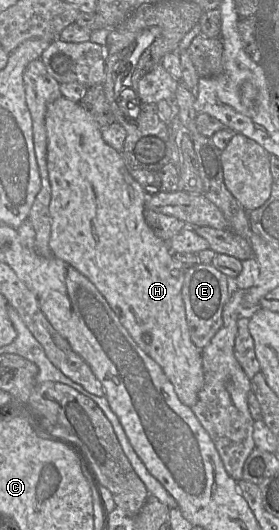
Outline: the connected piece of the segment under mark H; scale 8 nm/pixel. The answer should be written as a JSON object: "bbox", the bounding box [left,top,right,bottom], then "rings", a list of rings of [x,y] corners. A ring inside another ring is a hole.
{"bbox":[45,96,204,408],"rings":[[[60,96],[55,101],[51,102],[47,106],[45,114],[45,128],[47,136],[47,168],[51,185],[51,201],[49,204],[51,233],[49,247],[52,255],[74,267],[95,285],[137,345],[162,368],[165,375],[173,384],[179,400],[184,405],[192,408],[196,404],[198,394],[204,385],[204,373],[202,365],[202,349],[197,348],[190,338],[190,332],[186,321],[185,304],[182,297],[185,272],[191,265],[177,261],[169,250],[168,242],[156,237],[151,228],[147,225],[144,218],[147,197],[143,188],[131,176],[121,152],[116,151],[104,142],[102,138],[102,129],[80,103],[73,102],[63,96]]]}

